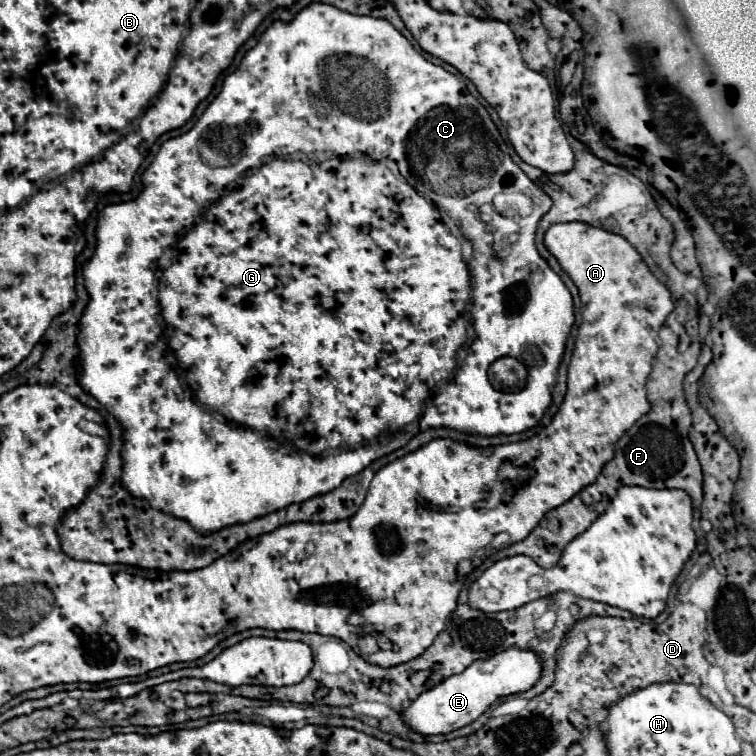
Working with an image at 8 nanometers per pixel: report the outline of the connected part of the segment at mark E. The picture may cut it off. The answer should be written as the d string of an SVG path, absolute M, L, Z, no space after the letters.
M511 647L489 659L479 659L471 663L463 673L451 675L439 685L423 691L407 709L401 711L401 719L411 731L421 735L451 733L475 721L499 697L531 689L537 683L539 675L541 675L541 659L537 657L537 653Z

